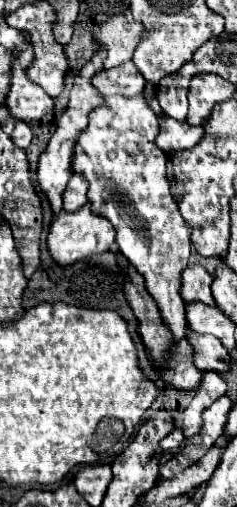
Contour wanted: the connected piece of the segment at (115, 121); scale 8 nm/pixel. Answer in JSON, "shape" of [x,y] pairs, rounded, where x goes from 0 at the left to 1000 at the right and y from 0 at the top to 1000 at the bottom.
{"shape":[[[439,191],[447,203],[380,223],[380,243],[363,258],[338,262],[321,306],[304,318],[304,333],[354,341],[371,353],[371,393],[388,396],[388,416],[447,428],[489,452],[489,479],[515,503],[574,527],[574,535],[608,546],[616,570],[658,590],[692,637],[717,645],[743,673],[785,661],[785,629],[776,629],[776,594],[759,586],[759,538],[793,523],[802,507],[802,460],[793,440],[776,440],[751,420],[751,404],[717,385],[717,357],[700,345],[700,302],[658,290],[650,274],[667,254],[667,239],[650,219],[616,207],[608,191]]]}

